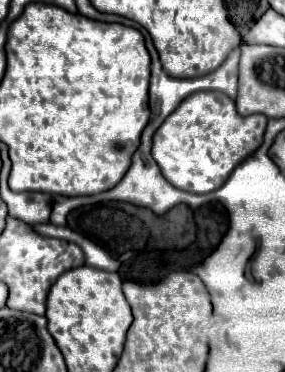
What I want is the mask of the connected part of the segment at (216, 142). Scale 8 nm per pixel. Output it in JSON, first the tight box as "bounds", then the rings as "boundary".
{"bounds":[153,91,267,193],"boundary":[[[197,91],[185,97],[153,135],[153,159],[165,179],[189,193],[209,193],[219,189],[229,173],[255,149],[265,133],[267,117],[239,117],[235,101],[221,91]]]}

